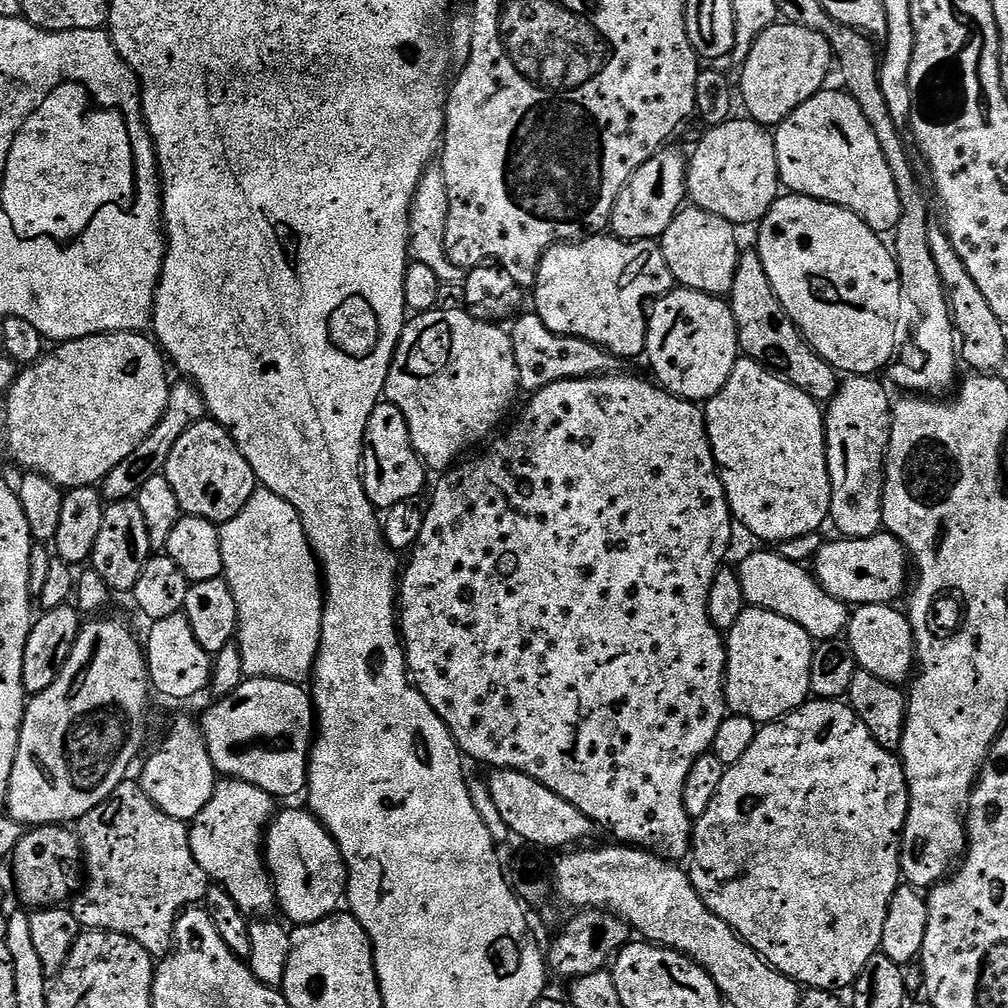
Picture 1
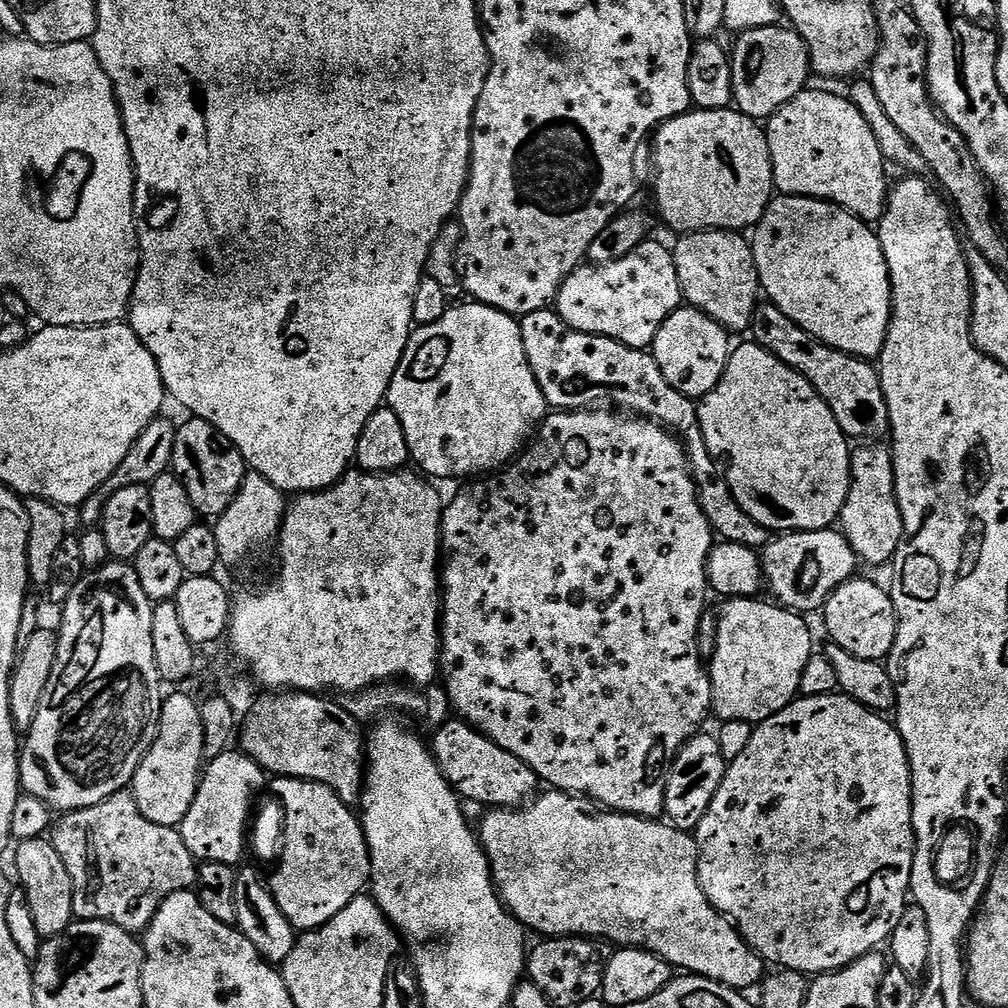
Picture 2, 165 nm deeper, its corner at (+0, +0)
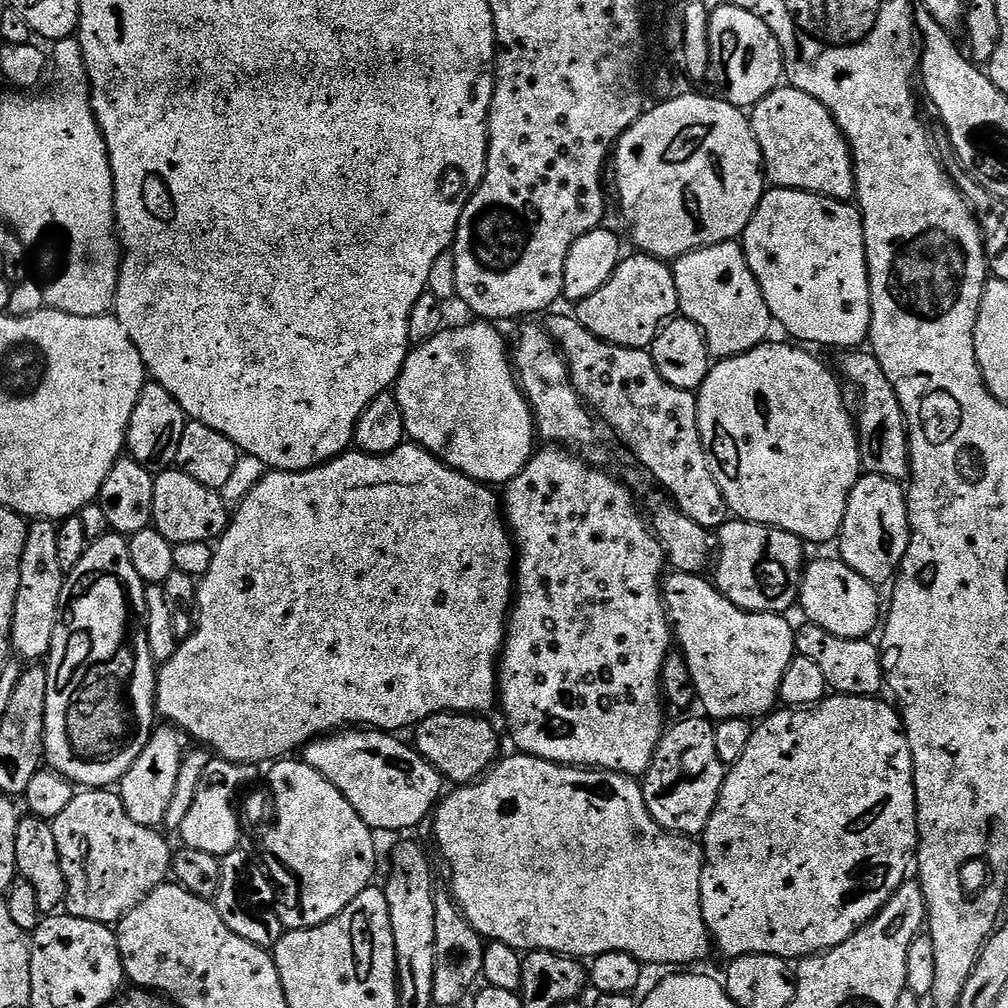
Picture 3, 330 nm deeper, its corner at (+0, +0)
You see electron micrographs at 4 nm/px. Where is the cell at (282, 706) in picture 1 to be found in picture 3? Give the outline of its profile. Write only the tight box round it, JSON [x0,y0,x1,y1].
[302,730,442,832]

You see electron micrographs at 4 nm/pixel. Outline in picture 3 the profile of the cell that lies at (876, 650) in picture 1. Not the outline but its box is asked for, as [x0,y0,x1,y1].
[799,558,882,640]

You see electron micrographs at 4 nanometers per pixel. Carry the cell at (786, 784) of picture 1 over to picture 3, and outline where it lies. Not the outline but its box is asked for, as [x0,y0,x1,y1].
[700,694,920,962]

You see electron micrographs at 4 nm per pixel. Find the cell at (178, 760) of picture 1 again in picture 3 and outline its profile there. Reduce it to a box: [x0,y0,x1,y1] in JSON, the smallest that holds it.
[118,726,186,829]

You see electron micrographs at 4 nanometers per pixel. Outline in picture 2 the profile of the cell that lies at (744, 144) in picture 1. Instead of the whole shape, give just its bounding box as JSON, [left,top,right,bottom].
[654,107,774,234]

